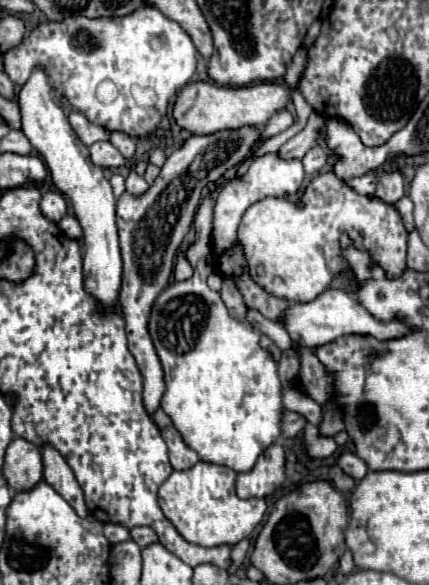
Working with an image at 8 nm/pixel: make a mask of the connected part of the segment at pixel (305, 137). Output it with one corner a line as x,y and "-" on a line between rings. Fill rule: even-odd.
311,113
305,129
301,133
297,133
293,139
289,139
277,153
281,159
301,159
317,141
319,131
323,129
323,117
319,113

